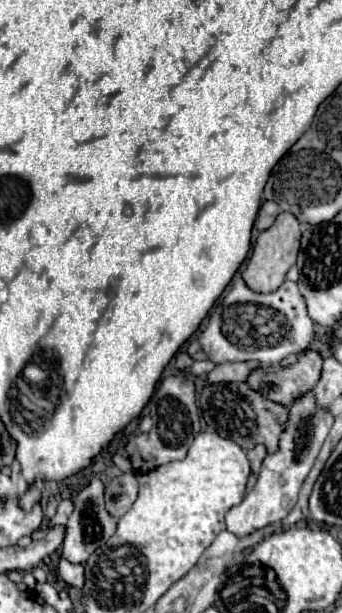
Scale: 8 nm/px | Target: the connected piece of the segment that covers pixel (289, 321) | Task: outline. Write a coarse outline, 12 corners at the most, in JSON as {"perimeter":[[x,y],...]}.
{"perimeter":[[240,275],[198,337],[212,363],[278,365],[314,323],[294,281]]}

